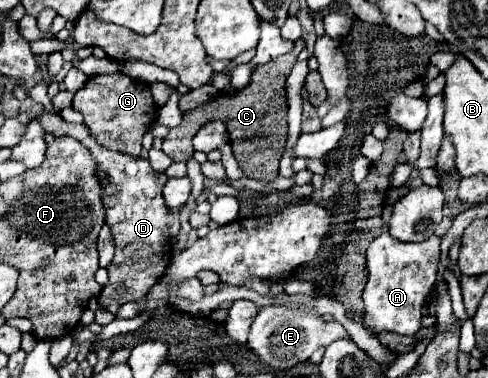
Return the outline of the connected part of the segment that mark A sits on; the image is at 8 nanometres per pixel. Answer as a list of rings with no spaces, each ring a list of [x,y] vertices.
[[[388,232],[370,242],[366,250],[368,258],[368,282],[364,288],[364,324],[372,334],[396,332],[414,336],[422,324],[422,304],[436,280],[436,268],[440,262],[440,238],[430,236],[424,242],[400,242]]]

